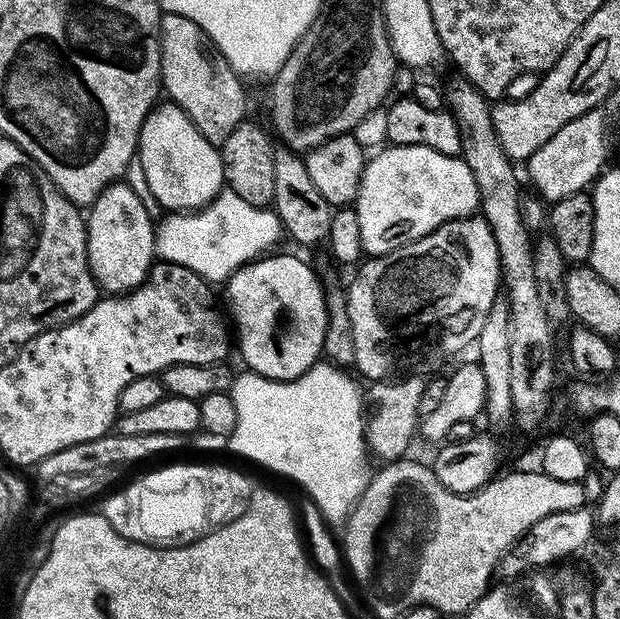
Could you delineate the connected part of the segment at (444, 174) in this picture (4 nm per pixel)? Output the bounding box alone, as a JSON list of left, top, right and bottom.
[357,146,480,257]

